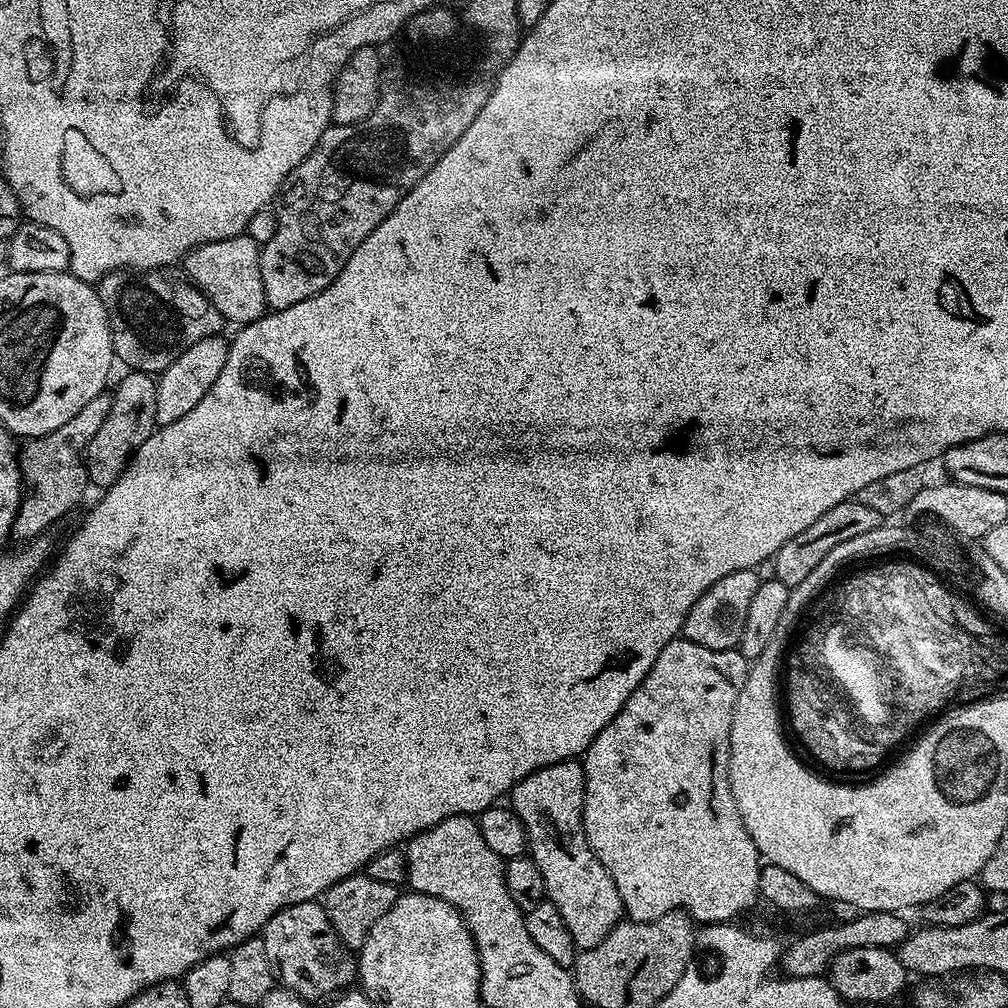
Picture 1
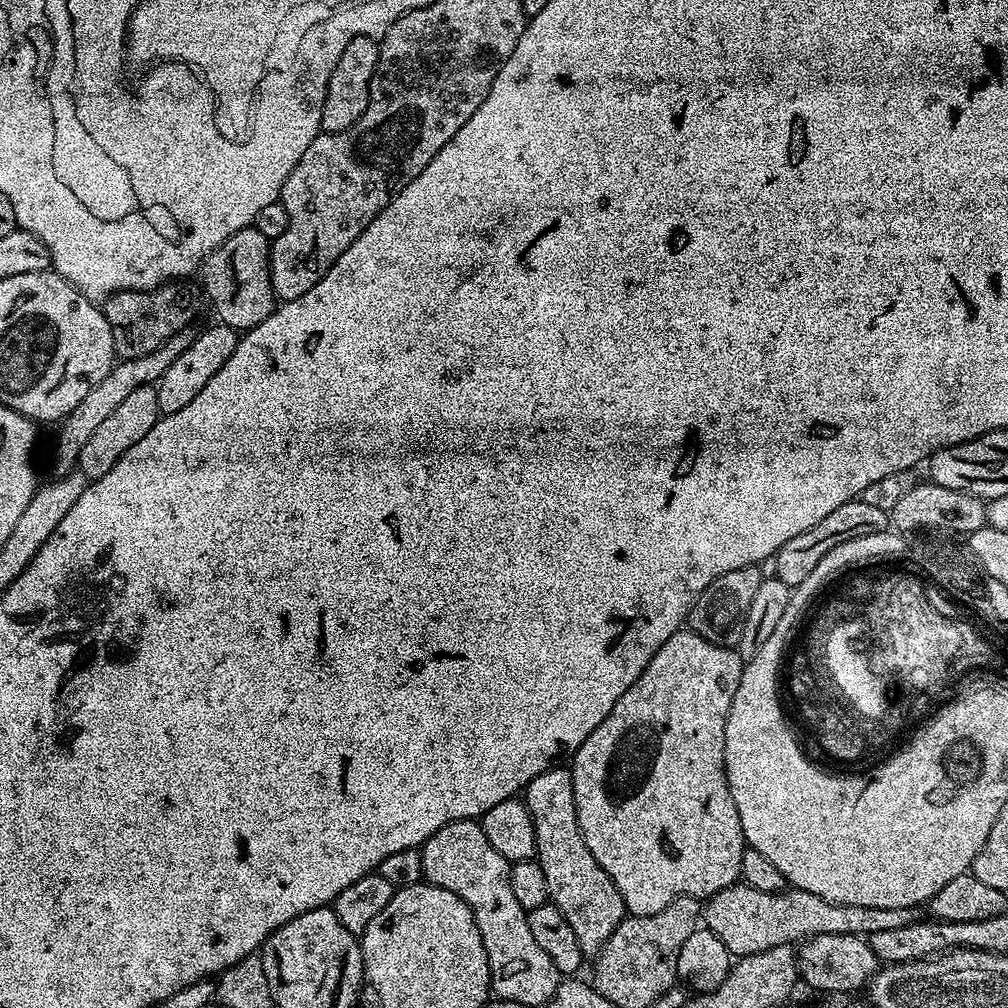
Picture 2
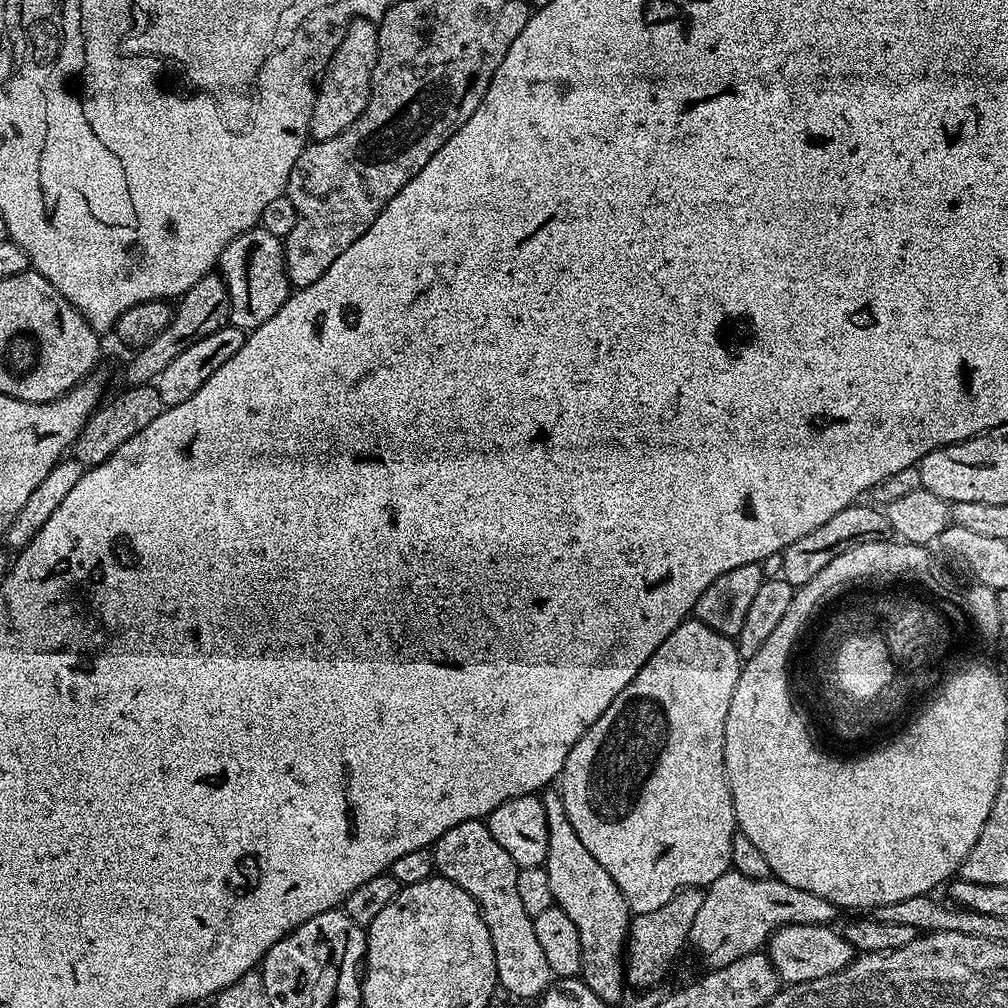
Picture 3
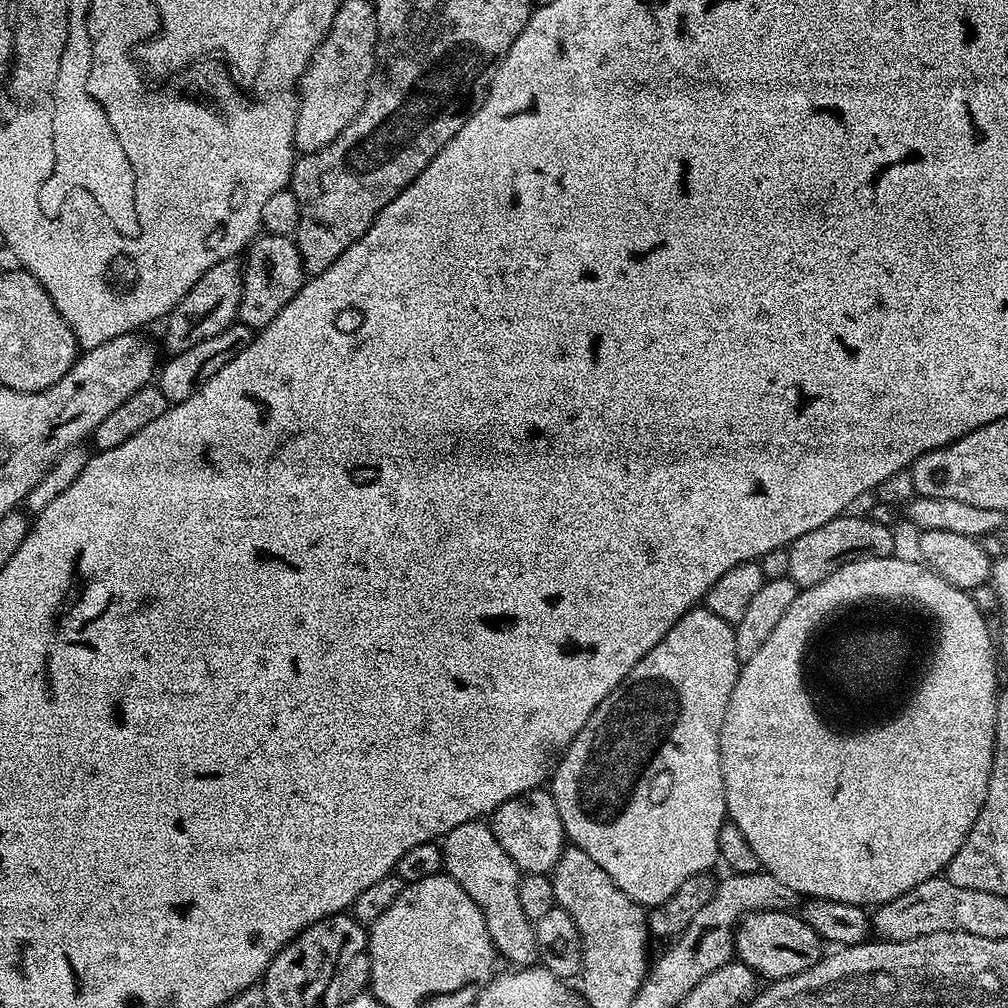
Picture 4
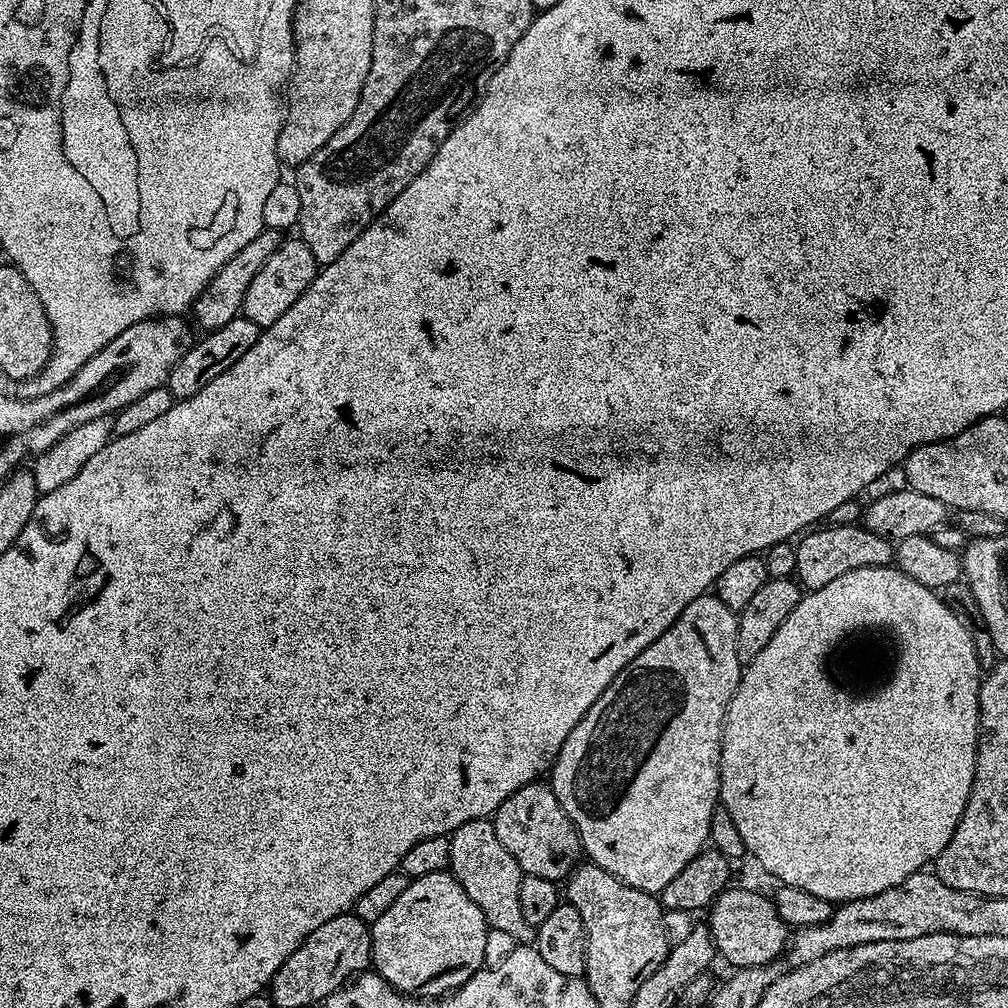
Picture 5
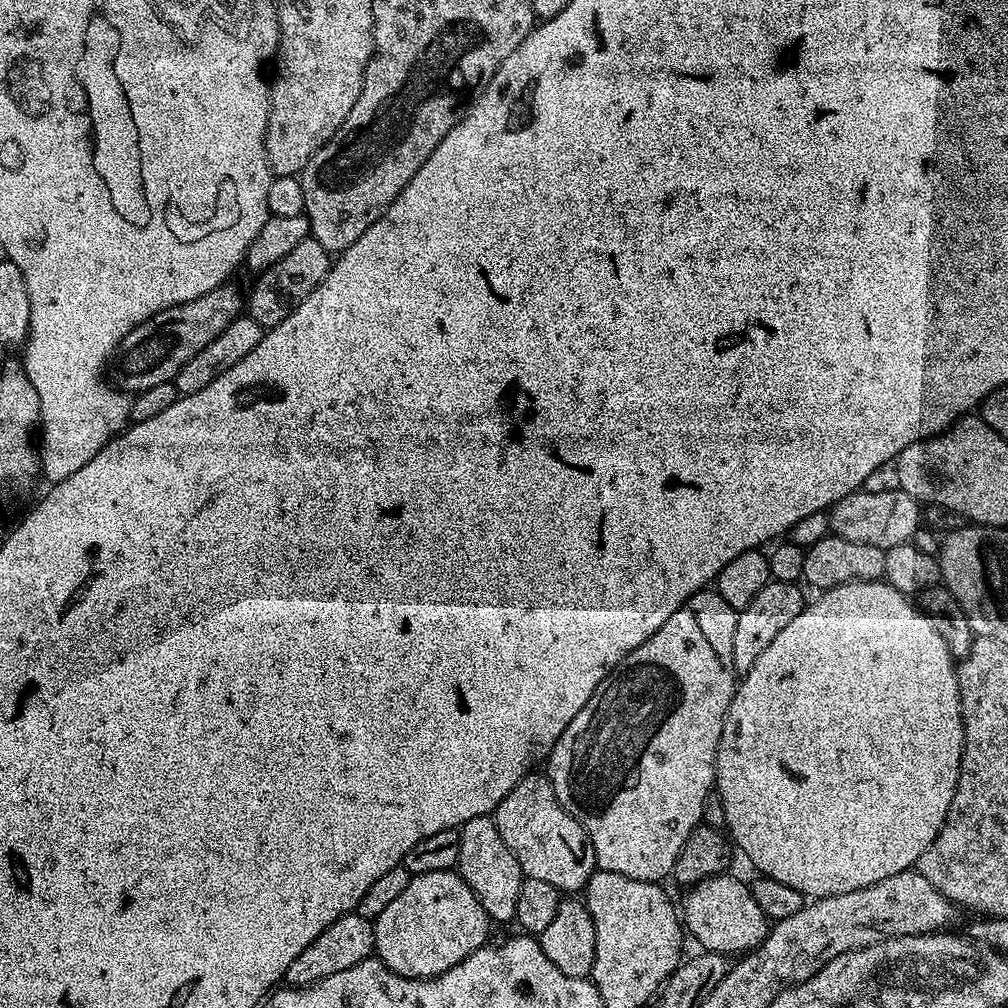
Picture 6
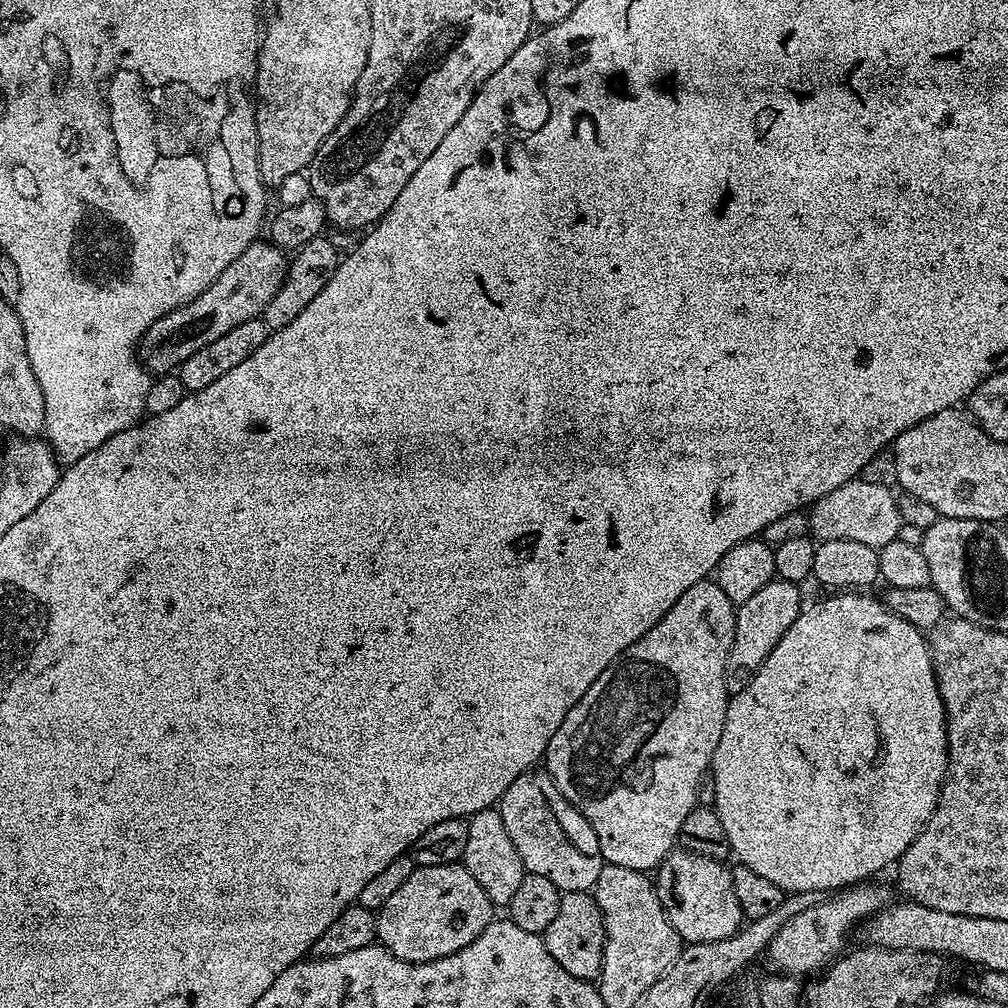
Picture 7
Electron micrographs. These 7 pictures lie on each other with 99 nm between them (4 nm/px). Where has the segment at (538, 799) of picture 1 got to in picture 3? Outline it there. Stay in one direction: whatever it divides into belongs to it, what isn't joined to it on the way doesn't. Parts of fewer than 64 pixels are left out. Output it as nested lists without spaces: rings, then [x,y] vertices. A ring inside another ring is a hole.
[[[548,790],[542,796],[546,822],[548,823],[548,856],[542,867],[550,874],[550,890],[554,890],[555,907],[560,908],[578,926],[578,938],[582,938],[582,966],[579,979],[583,980],[598,998],[619,1005],[626,989],[626,945],[630,935],[630,909],[622,890],[594,862],[594,854],[582,846],[570,818],[566,818],[566,806],[559,791]]]

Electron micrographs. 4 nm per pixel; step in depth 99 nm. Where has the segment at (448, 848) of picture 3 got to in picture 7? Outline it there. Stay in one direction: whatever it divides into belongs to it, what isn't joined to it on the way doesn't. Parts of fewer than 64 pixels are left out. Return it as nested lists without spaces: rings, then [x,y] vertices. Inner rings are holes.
[[[491,807],[467,817],[466,823],[468,833],[463,866],[470,870],[470,874],[474,874],[478,886],[486,890],[486,898],[490,898],[493,906],[507,906],[526,873],[514,842],[510,842],[510,834],[506,834],[506,822],[502,822],[499,811]]]

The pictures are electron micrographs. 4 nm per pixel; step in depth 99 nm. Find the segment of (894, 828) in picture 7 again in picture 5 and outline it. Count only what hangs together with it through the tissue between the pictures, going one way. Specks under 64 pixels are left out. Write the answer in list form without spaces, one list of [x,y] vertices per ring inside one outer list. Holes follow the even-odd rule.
[[[889,566],[850,570],[850,574],[842,574],[834,578],[834,582],[829,582],[818,590],[805,591],[798,606],[790,610],[786,622],[782,622],[782,626],[774,630],[774,638],[770,638],[770,642],[766,642],[766,646],[758,650],[753,660],[743,665],[740,681],[724,715],[724,733],[720,739],[720,804],[733,818],[742,842],[745,843],[747,855],[751,858],[753,856],[774,879],[780,880],[776,882],[781,885],[789,884],[798,890],[807,890],[809,894],[818,894],[818,898],[833,902],[861,900],[874,894],[882,894],[882,890],[890,890],[890,886],[906,882],[910,874],[927,869],[938,858],[938,854],[946,850],[972,793],[976,773],[976,747],[980,741],[982,667],[976,653],[974,632],[956,617],[956,613],[957,609],[943,595],[931,589],[922,592],[922,582],[914,582],[914,578],[902,574],[900,568]],[[902,592],[914,594],[914,600],[922,598],[924,594],[928,600],[926,604],[908,602],[908,598],[902,600]],[[856,624],[888,624],[888,628],[896,628],[896,636],[901,637],[900,648],[904,648],[904,660],[900,660],[900,672],[896,672],[896,680],[892,680],[891,686],[873,700],[848,700],[848,696],[844,696],[844,692],[836,692],[836,688],[832,688],[832,684],[824,680],[824,672],[820,672],[820,660],[824,652],[828,652],[828,644],[832,644],[832,640],[836,640],[840,632],[856,628]]]

